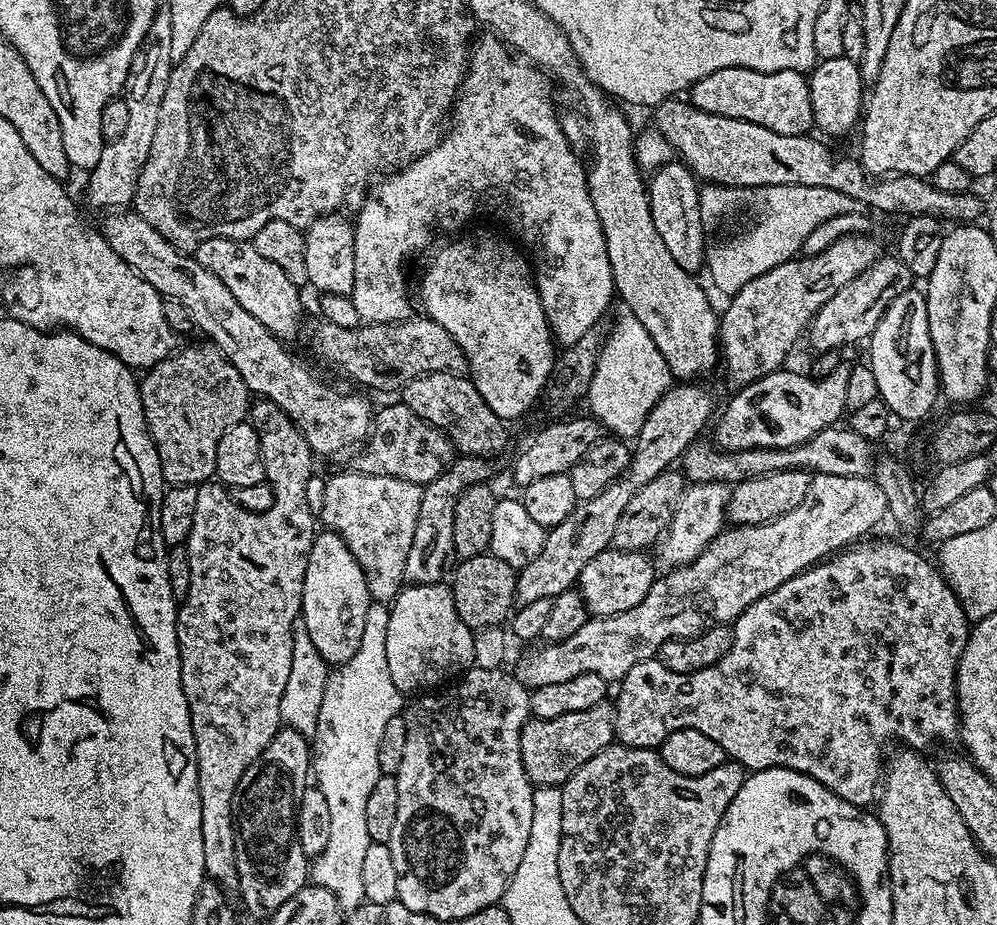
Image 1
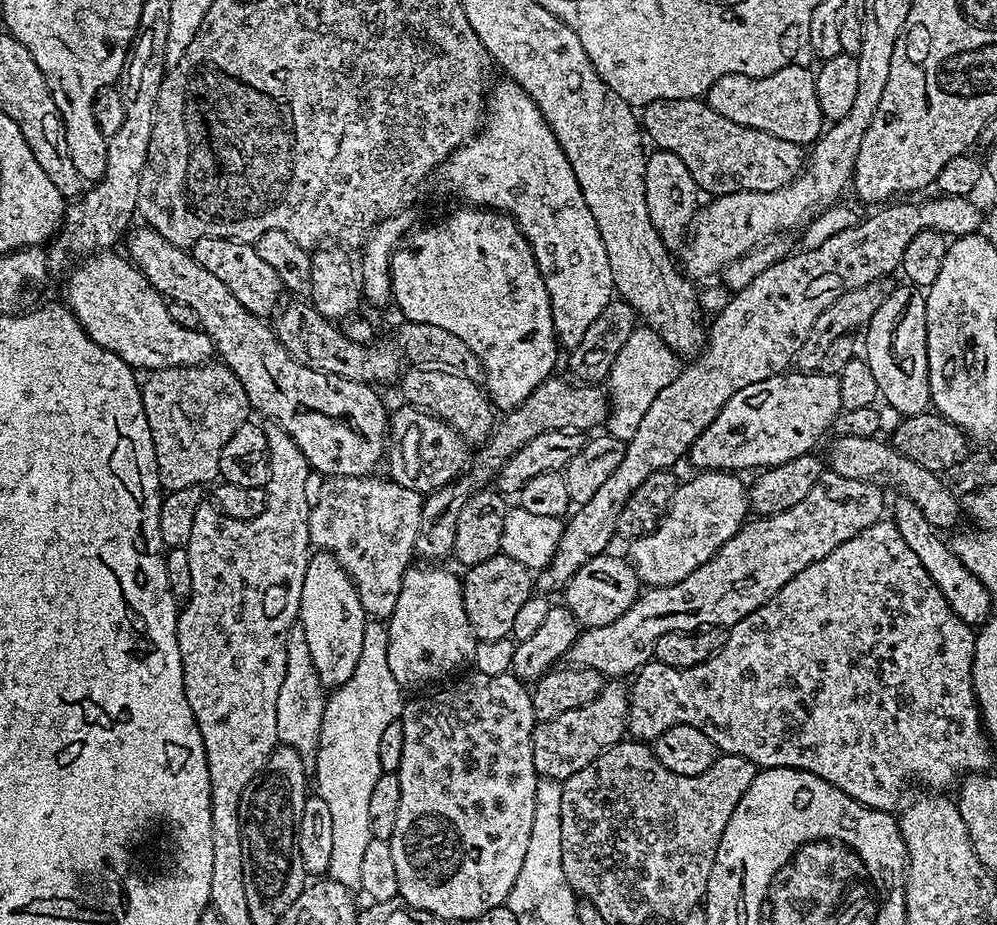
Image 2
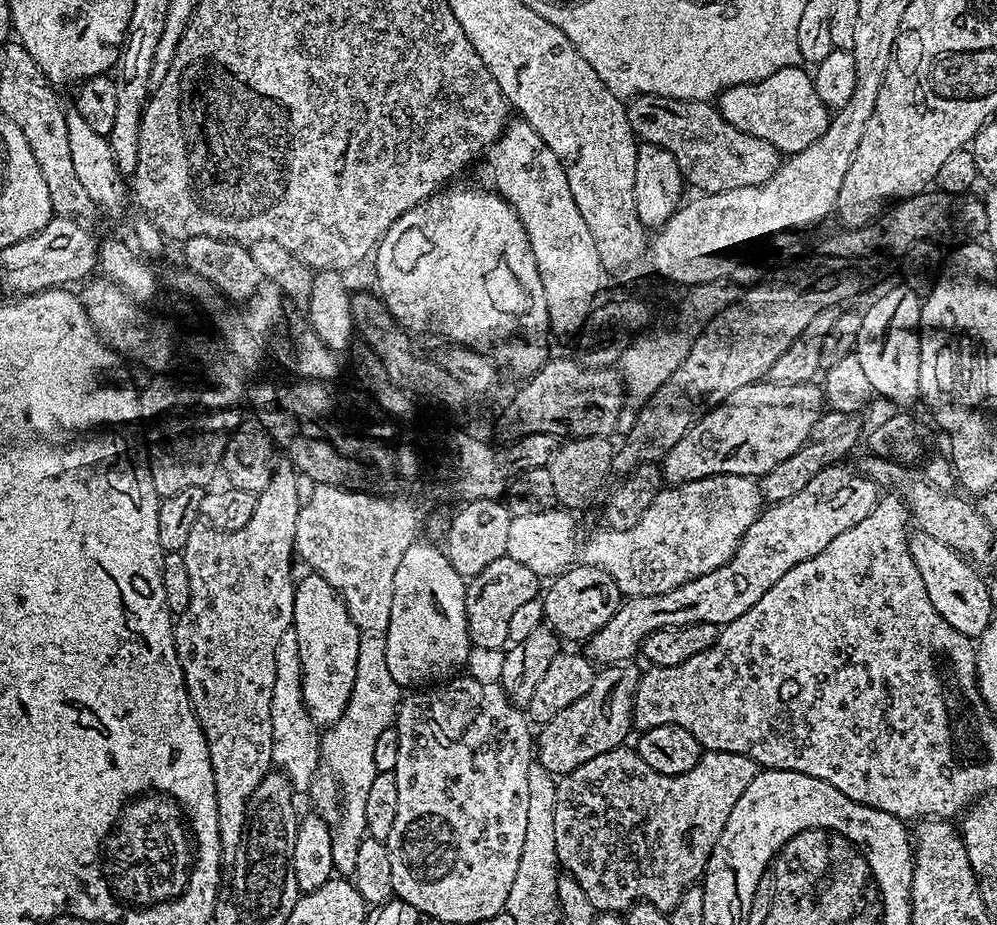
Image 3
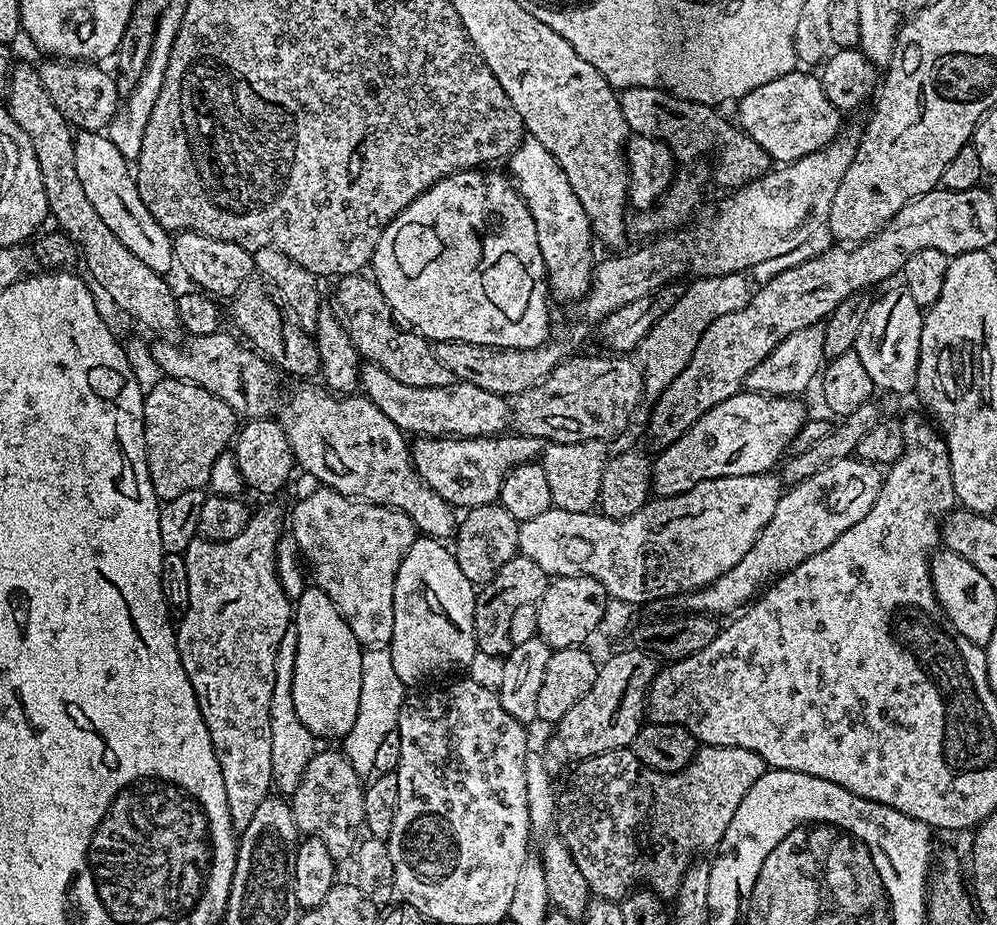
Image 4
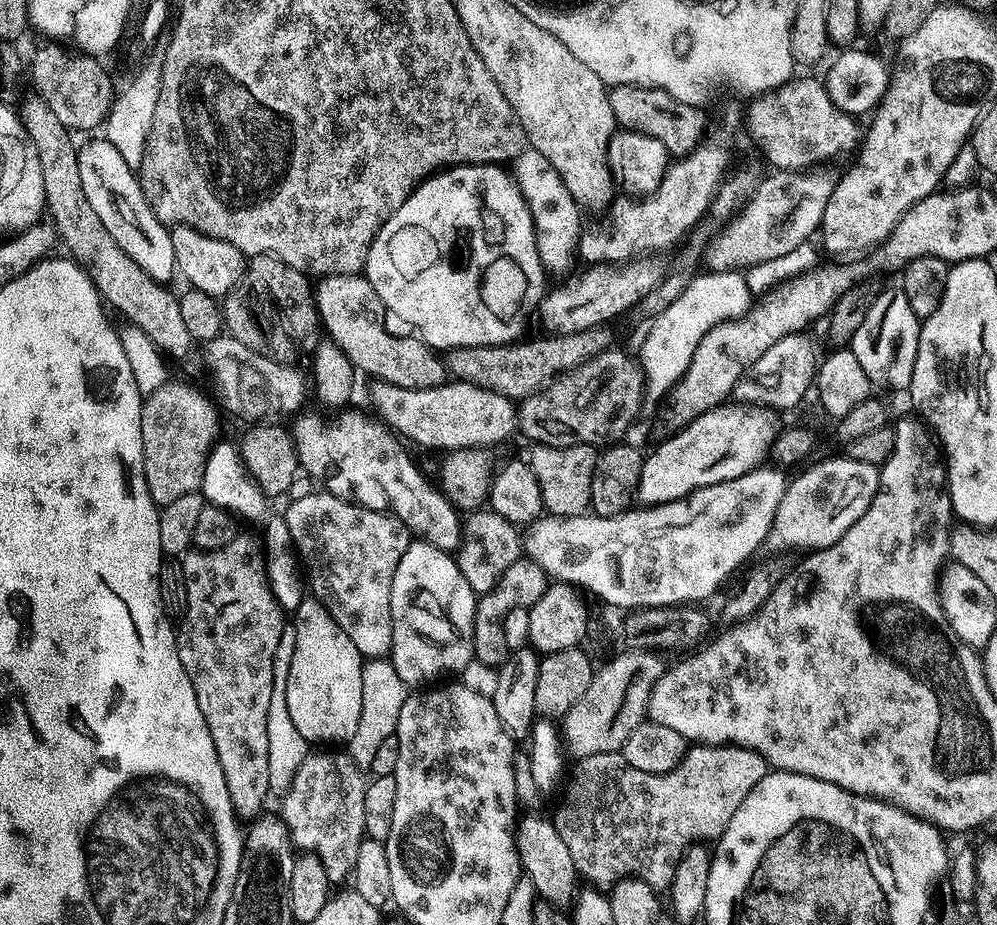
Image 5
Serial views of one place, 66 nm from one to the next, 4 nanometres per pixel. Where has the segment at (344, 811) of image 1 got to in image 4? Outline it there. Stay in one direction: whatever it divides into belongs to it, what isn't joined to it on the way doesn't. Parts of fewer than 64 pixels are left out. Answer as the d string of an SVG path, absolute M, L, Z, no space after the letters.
M387 647L364 648L362 658L362 694L358 698L358 718L350 726L350 734L342 741L342 753L351 762L354 770L361 777L376 772L374 758L378 754L380 743L386 734L397 731L400 722L400 711L406 699L406 686L402 678L394 672L394 662Z

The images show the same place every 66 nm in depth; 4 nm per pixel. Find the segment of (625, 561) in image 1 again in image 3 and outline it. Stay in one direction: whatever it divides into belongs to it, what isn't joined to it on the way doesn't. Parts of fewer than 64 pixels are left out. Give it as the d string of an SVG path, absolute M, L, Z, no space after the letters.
M593 564L573 565L549 584L542 596L545 623L565 641L591 641L592 635L614 618L622 603L622 593L614 578Z

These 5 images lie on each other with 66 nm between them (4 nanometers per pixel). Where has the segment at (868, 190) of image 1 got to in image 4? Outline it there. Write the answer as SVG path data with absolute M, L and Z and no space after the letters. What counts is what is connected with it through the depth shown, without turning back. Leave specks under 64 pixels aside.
M626 88L619 93L618 101L629 133L661 140L677 161L696 160L707 152L716 152L716 180L727 190L743 188L751 180L767 176L773 167L766 150L745 136L739 127L731 128L711 104L683 100L663 88Z

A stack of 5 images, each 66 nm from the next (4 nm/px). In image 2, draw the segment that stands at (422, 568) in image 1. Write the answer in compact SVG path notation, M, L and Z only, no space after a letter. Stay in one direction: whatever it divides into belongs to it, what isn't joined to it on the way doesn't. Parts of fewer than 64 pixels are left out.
M549 378L541 382L534 390L534 394L530 394L530 398L526 398L526 402L522 402L516 408L507 409L503 413L504 416L495 421L492 435L479 445L471 453L470 463L467 468L461 472L458 478L454 478L446 486L442 486L438 490L427 493L424 496L424 505L422 506L422 522L418 522L418 538L416 539L415 555L420 556L424 562L444 562L452 556L452 547L454 546L454 530L458 522L458 514L462 510L462 506L466 506L466 502L470 502L470 498L475 492L483 492L495 481L497 474L502 470L502 466L506 466L506 462L510 462L510 458L514 458L514 454L518 454L518 450L522 450L522 446L526 446L526 442L530 442L530 438L538 438L538 434L546 434L550 430L562 430L563 432L587 433L587 428L596 428L599 424L603 425L608 418L608 410L610 407L605 389L600 386L589 386L587 383L573 382L571 379L556 380L557 378Z

